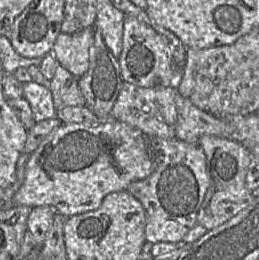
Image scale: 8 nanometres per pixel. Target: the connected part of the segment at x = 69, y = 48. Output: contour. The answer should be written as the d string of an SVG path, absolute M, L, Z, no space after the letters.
M87 27L74 34L59 33L52 48L52 55L76 78L89 68L89 51L94 43L94 27Z

